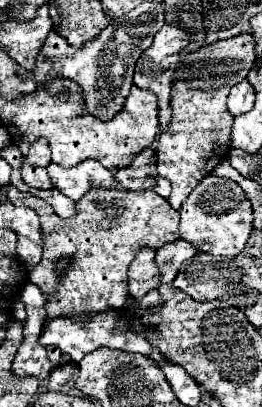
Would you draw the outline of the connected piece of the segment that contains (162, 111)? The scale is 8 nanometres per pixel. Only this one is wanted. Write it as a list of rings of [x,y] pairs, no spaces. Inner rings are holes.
[[[165,23],[159,33],[155,35],[151,47],[147,51],[143,51],[143,55],[139,57],[137,65],[135,65],[135,79],[133,83],[141,89],[151,89],[157,97],[159,97],[159,125],[161,125],[161,131],[167,127],[169,119],[171,119],[171,111],[169,111],[169,101],[171,101],[171,79],[173,79],[173,71],[177,67],[177,61],[179,61],[179,53],[187,47],[189,43],[189,35],[177,27],[177,25],[169,25]]]

